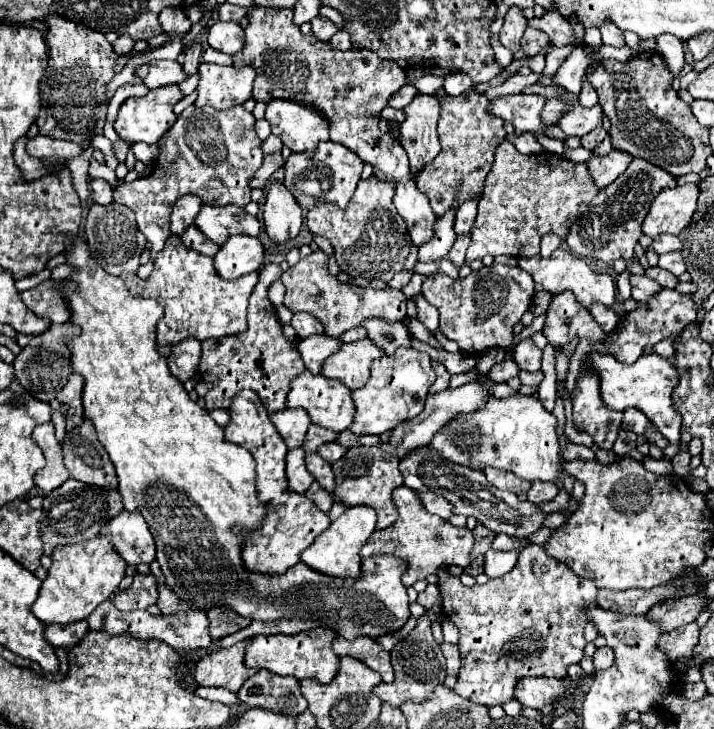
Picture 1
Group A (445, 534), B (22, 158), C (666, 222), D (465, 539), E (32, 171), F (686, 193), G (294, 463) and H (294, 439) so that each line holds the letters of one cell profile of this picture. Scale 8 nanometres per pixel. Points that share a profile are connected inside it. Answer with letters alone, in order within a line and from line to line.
A D
B E
C F
G
H

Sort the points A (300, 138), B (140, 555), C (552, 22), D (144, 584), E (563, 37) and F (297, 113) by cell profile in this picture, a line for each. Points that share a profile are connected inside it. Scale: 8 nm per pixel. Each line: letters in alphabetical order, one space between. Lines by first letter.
A F
B
C E
D

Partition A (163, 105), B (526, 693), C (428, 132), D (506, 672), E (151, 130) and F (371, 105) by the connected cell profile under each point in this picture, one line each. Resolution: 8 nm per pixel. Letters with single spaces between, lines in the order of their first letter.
A E
B
C
D
F

